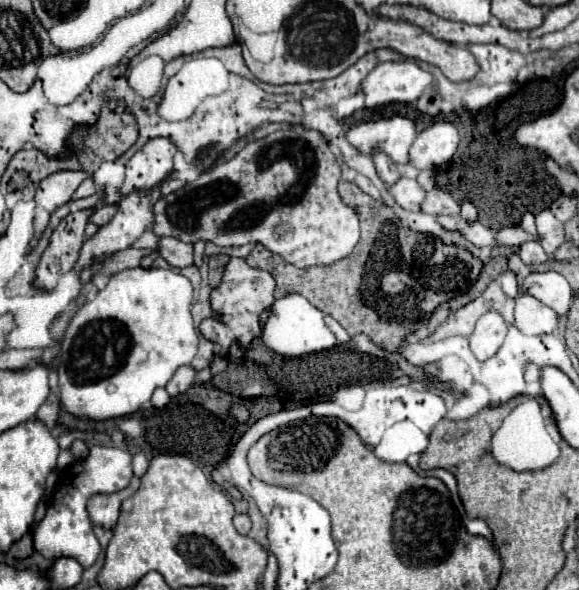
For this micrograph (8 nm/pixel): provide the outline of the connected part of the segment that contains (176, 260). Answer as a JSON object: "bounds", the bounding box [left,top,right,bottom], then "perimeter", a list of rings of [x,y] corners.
{"bounds":[155,238,193,268],"perimeter":[[[159,238],[155,250],[173,268],[187,268],[193,264],[193,244],[185,244],[177,238]]]}

